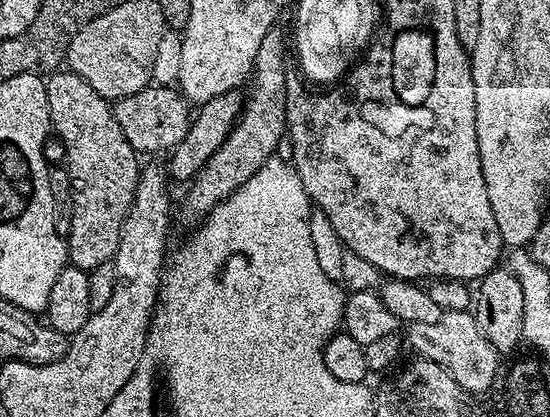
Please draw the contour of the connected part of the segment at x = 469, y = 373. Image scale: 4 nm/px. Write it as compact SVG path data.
M444 311L437 319L437 323L413 323L409 326L409 332L411 332L410 348L412 345L422 360L437 363L468 394L485 392L494 383L495 376L496 381L500 376L501 355L495 350L493 343L485 339L481 327L477 327L470 312Z

